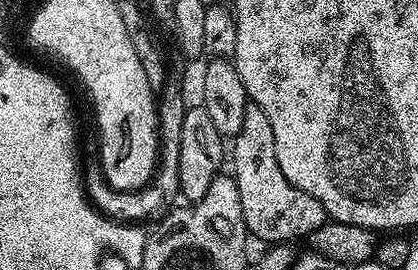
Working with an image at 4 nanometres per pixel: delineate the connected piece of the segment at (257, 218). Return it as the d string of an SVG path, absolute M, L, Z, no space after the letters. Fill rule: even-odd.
M249 104L245 108L241 132L235 134L229 146L229 166L230 162L237 193L241 196L247 233L252 239L267 242L263 244L295 244L298 238L310 239L313 231L328 221L325 208L319 201L285 180L285 172L281 172L281 164L277 164L277 148L273 144L269 116L265 116L259 106Z

